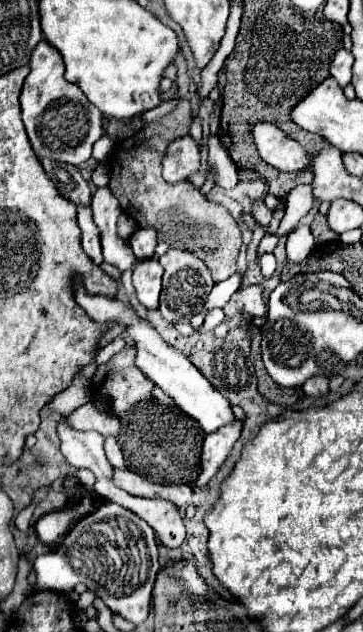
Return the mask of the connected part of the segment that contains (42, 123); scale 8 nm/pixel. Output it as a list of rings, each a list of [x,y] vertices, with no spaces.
[[[44,40],[32,52],[30,74],[24,80],[20,104],[22,120],[38,158],[48,156],[52,160],[78,166],[90,158],[94,142],[104,136],[102,112],[86,100],[84,92],[76,84],[64,80],[62,56]]]

